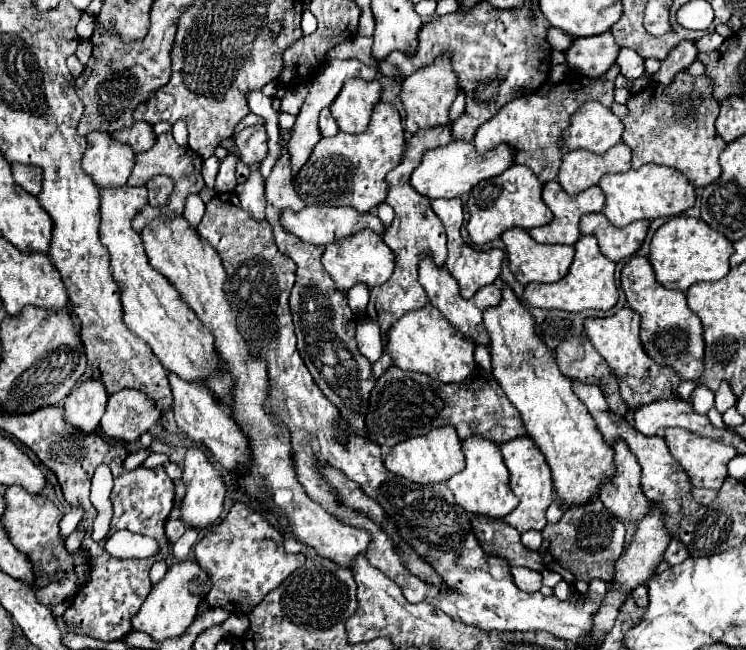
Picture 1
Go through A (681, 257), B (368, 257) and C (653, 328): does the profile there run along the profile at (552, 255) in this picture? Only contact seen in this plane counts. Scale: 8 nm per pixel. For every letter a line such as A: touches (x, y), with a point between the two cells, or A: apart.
A: apart
B: apart
C: apart

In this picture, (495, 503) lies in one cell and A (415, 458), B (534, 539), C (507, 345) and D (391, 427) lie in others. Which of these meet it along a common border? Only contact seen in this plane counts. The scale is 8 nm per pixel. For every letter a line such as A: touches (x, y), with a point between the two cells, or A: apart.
A: touches (464, 462)
B: apart
C: apart
D: touches (482, 437)

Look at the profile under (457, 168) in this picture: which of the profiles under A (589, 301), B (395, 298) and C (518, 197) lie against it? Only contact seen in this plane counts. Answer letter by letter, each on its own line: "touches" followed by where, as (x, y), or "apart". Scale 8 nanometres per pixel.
A: apart
B: touches (417, 167)
C: touches (492, 176)

